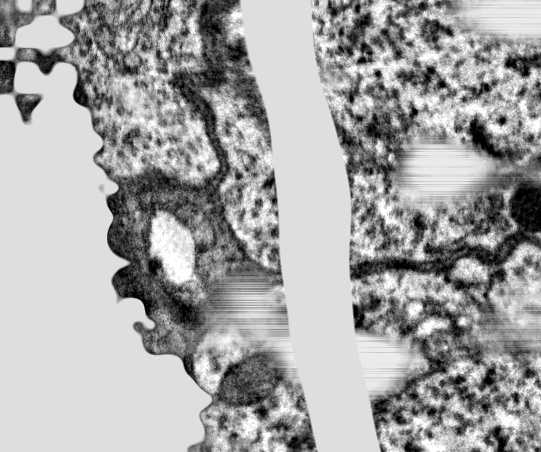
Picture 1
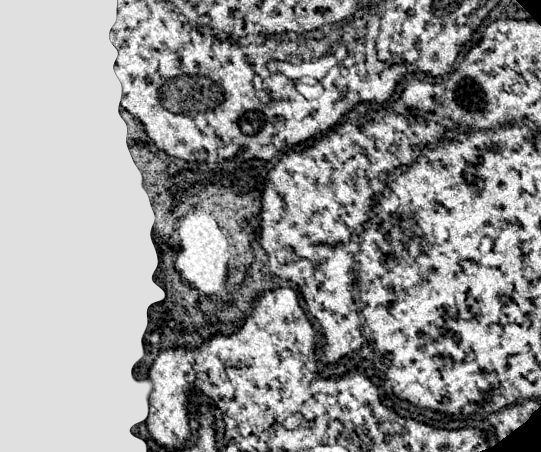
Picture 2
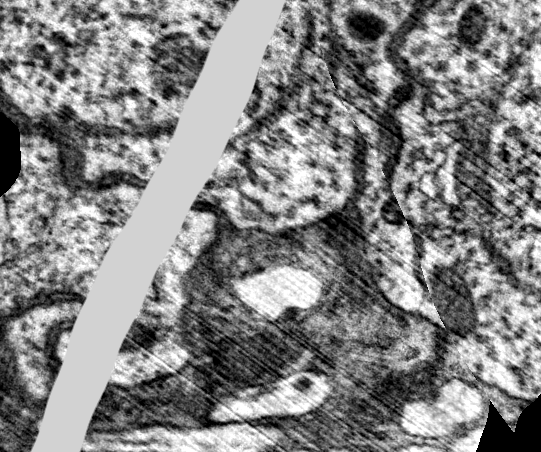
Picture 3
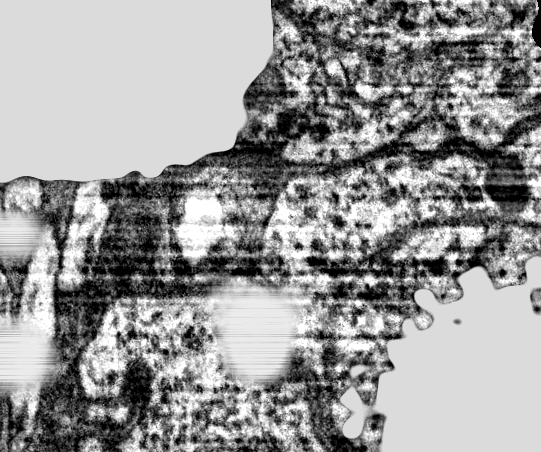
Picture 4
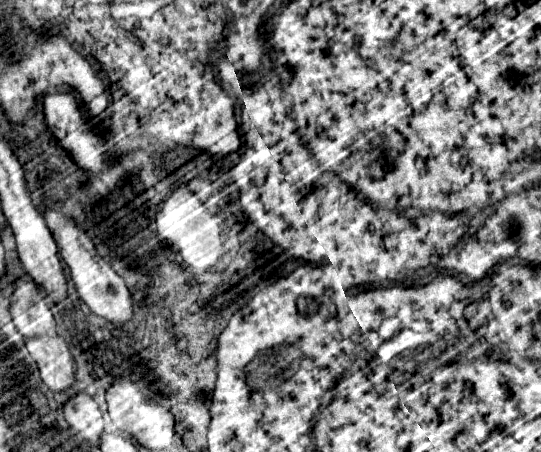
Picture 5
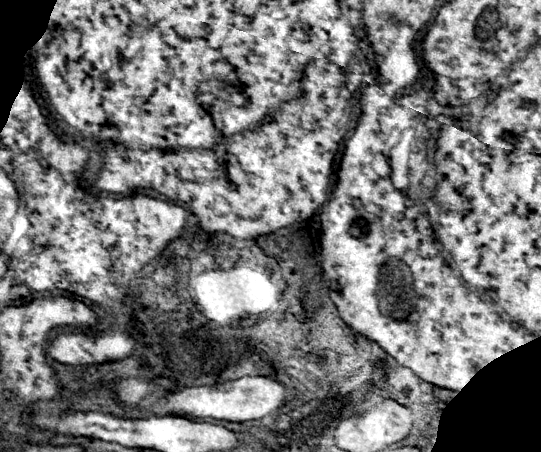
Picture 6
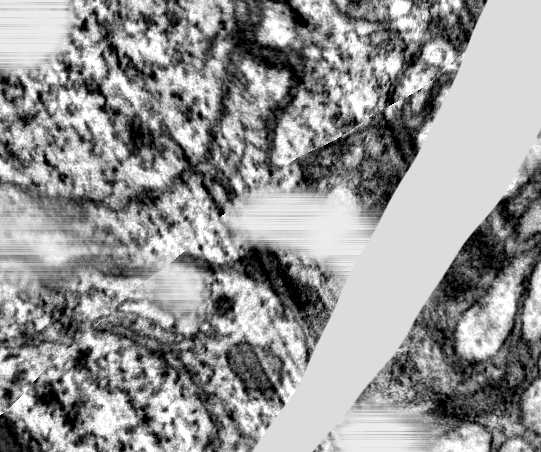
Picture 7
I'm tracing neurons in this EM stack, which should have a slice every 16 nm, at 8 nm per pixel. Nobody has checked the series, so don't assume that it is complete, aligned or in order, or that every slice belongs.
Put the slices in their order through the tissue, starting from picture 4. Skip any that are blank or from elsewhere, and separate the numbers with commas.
4, 1, 2, 3, 5, 6, 7

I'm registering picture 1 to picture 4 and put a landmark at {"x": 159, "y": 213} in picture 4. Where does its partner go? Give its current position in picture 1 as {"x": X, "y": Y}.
{"x": 141, "y": 269}

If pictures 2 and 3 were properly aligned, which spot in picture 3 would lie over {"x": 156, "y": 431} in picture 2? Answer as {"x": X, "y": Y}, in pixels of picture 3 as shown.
{"x": 116, "y": 382}

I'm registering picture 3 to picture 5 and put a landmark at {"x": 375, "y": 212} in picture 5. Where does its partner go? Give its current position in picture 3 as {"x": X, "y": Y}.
{"x": 287, "y": 113}

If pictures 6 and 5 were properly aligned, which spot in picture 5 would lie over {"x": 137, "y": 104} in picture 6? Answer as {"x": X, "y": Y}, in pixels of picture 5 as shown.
{"x": 323, "y": 85}

